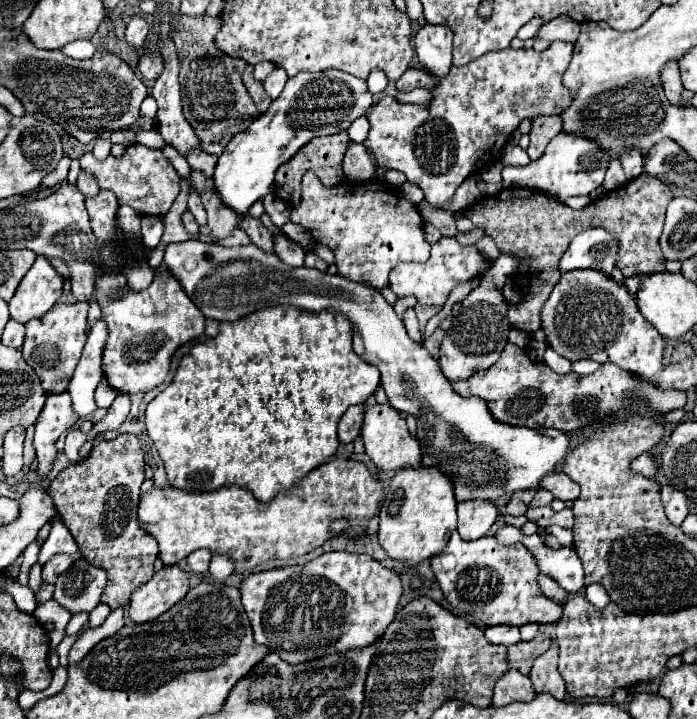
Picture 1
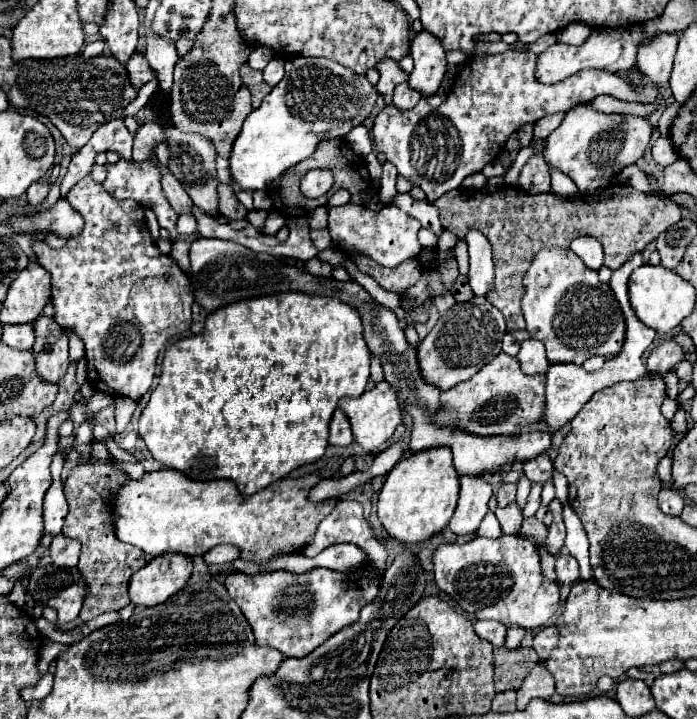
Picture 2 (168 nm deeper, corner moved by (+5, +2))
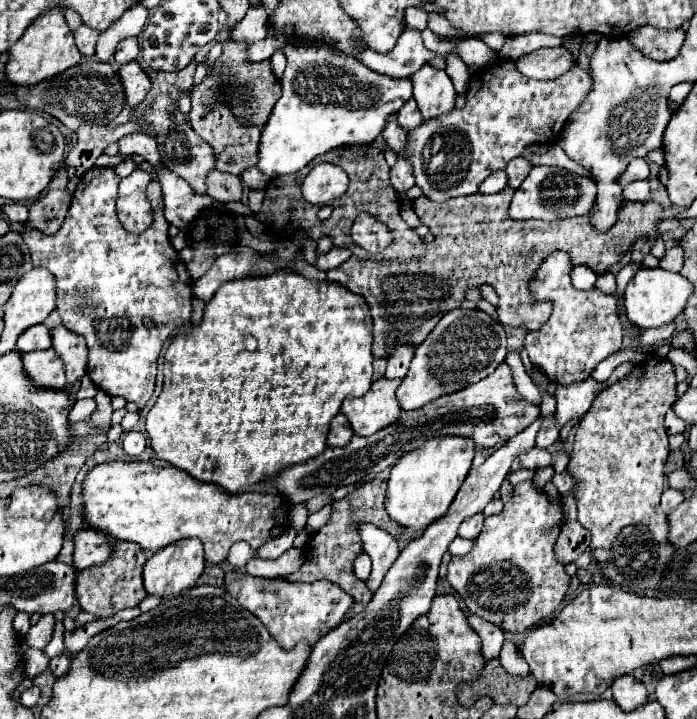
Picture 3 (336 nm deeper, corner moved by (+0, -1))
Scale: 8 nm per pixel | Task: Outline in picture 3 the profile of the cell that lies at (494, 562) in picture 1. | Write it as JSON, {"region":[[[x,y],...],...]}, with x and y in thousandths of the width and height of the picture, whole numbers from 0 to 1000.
{"region":[[[762,669],[745,672],[733,697],[725,700],[725,711],[696,722],[681,761],[664,775],[647,775],[641,808],[679,855],[716,869],[722,878],[756,880],[799,850],[816,816],[819,803],[793,772],[805,730],[805,700],[770,683]]]}

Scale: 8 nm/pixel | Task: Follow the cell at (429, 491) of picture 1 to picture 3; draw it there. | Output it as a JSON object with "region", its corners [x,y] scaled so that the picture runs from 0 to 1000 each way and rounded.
{"region":[[[661,608],[618,611],[615,616],[610,616],[610,622],[587,627],[581,636],[575,636],[561,652],[558,680],[552,688],[552,708],[561,722],[570,725],[575,733],[610,739],[621,725],[644,711],[661,672],[673,658],[679,636],[681,616]]]}

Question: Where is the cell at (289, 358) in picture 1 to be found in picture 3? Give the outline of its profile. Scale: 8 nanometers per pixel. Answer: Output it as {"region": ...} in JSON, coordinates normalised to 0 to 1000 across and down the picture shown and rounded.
{"region":[[[397,377],[392,382],[383,382],[380,388],[343,388],[329,391],[311,402],[306,416],[294,427],[294,438],[286,455],[277,455],[274,460],[263,460],[248,469],[240,491],[237,491],[237,527],[231,549],[225,552],[222,563],[217,566],[211,577],[211,605],[217,611],[217,622],[225,633],[225,638],[240,641],[242,647],[268,655],[274,663],[291,669],[291,672],[308,672],[320,677],[329,686],[340,686],[349,677],[369,675],[380,666],[395,663],[397,658],[435,644],[440,638],[449,638],[466,627],[466,611],[472,599],[475,583],[486,574],[486,566],[492,555],[498,552],[521,552],[532,538],[532,522],[535,522],[535,444],[529,424],[524,416],[512,408],[504,408],[501,402],[472,394],[472,391],[452,391],[438,388],[420,377]]]}

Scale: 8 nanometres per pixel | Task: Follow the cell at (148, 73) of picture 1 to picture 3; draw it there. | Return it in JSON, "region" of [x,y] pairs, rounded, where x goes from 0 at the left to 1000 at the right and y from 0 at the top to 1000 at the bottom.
{"region":[[[188,85],[182,90],[171,93],[171,104],[179,113],[179,135],[182,135],[182,146],[197,149],[208,132],[217,124],[217,110],[214,104],[199,93],[197,85]]]}

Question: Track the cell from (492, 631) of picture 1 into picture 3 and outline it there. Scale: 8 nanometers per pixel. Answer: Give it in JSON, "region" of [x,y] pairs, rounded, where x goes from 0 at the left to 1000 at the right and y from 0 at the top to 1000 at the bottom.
{"region":[[[681,855],[673,858],[673,869],[676,869],[676,872],[684,878],[684,883],[690,886],[690,897],[693,897],[690,905],[693,905],[696,919],[702,919],[702,917],[707,917],[707,914],[716,914],[719,897],[722,897],[722,892],[725,892],[719,872],[707,869],[707,866],[702,866],[702,864],[690,861],[690,858],[681,858]]]}

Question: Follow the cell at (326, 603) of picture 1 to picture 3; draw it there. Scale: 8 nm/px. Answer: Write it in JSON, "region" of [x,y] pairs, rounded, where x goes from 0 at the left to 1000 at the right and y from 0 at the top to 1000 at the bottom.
{"region":[[[329,794],[323,800],[323,816],[329,828],[343,836],[346,844],[360,850],[386,875],[386,883],[409,905],[418,905],[429,892],[452,897],[466,880],[481,875],[506,844],[504,828],[489,822],[489,816],[475,808],[420,811],[406,803],[374,805],[349,794]]]}

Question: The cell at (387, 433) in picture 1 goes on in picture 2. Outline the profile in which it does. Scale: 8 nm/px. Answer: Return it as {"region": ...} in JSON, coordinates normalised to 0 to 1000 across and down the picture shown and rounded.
{"region":[[[548,529],[542,531],[534,542],[525,542],[516,554],[491,554],[485,559],[485,567],[496,576],[496,581],[502,584],[505,592],[505,604],[508,612],[525,626],[531,629],[539,620],[548,620],[557,615],[557,609],[565,604],[568,592],[577,587],[577,573],[574,573],[574,562],[568,554],[568,545],[562,545],[562,537]]]}

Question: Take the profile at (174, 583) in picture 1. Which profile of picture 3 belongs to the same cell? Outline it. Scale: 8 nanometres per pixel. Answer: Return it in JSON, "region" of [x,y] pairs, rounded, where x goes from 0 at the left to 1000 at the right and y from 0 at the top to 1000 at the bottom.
{"region":[[[263,750],[260,755],[248,755],[248,761],[237,761],[225,766],[225,772],[211,777],[205,791],[208,822],[211,828],[222,828],[222,830],[257,828],[283,811],[291,791],[294,791],[294,777],[291,777],[288,755],[283,755],[283,750]]]}

